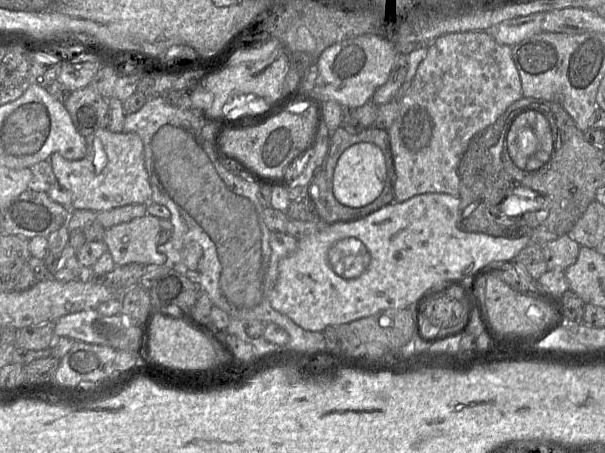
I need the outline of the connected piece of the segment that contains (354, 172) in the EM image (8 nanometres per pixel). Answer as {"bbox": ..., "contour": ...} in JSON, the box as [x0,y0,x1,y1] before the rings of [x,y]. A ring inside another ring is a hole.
{"bbox":[333,142,387,208],"contour":[[[367,142],[348,147],[339,157],[333,173],[333,194],[336,200],[351,208],[372,203],[383,191],[386,183],[387,165],[382,150]]]}

